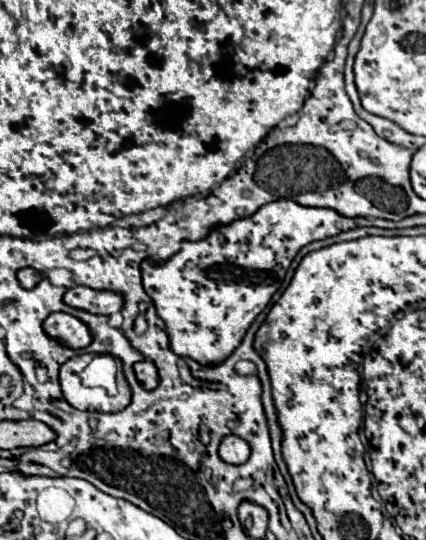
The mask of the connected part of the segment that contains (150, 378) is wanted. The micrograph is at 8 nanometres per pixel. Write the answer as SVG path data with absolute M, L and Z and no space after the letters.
M149 360L135 362L135 364L133 364L133 370L135 370L135 376L137 376L139 384L141 384L145 390L153 390L153 388L159 384L157 368L155 368L153 362L149 362Z

